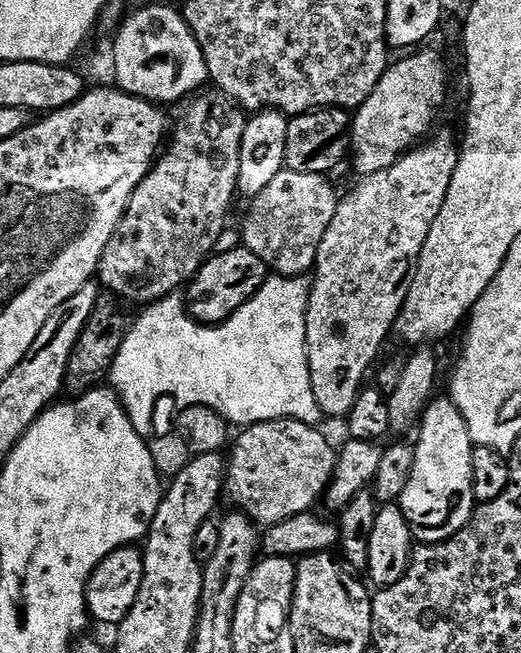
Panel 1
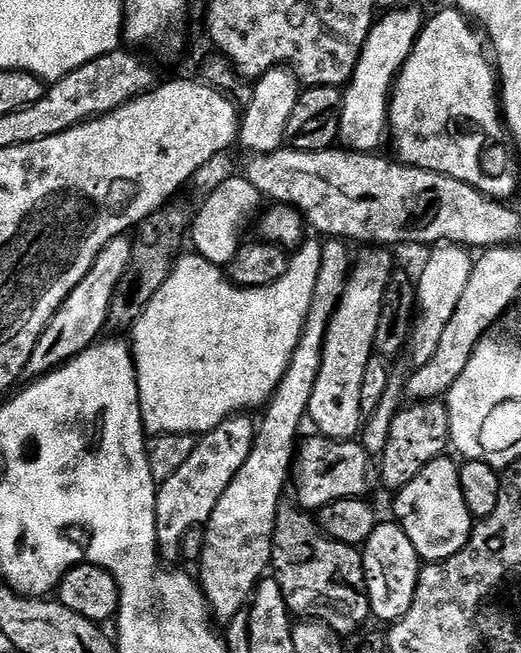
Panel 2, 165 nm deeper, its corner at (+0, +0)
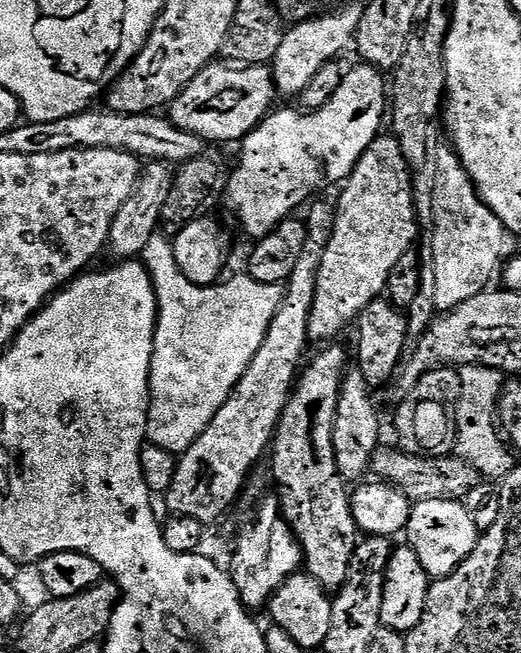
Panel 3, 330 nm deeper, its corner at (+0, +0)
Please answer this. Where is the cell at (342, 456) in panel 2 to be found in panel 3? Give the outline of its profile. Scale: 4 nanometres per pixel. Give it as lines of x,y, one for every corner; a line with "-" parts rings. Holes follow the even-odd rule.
381,446
372,455
370,472
377,481
391,484
399,488
403,496
409,501
417,500
459,500
463,501
477,486
482,483
482,477
474,466
460,459
459,455
447,456
411,456
397,450
395,447
-
393,448
393,449
392,449

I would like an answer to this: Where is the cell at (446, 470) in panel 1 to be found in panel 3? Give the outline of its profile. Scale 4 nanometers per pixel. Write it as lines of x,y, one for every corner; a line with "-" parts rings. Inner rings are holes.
417,500
411,505
406,529
407,543
418,554
418,562
422,562
429,577
449,576
476,549
476,542
480,539
482,532
481,529
476,529
476,520
471,515
475,516
459,500

